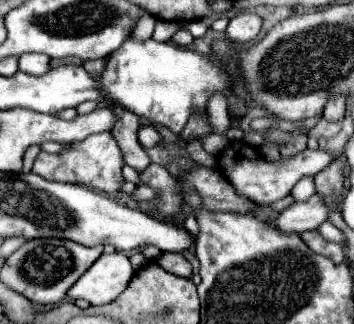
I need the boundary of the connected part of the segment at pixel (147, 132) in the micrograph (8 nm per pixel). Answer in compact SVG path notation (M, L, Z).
M144 126L144 128L140 128L140 132L138 132L138 140L140 140L140 144L148 150L148 148L154 148L162 138L160 138L160 134L156 132L154 126Z

